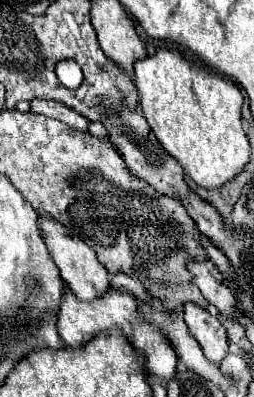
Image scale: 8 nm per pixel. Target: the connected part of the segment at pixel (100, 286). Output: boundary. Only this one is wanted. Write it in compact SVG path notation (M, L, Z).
M40 217L40 229L42 229L44 241L52 253L52 259L60 269L60 277L64 279L66 287L74 293L74 297L78 301L94 301L110 289L106 267L96 259L96 253L84 245L84 241L66 233L66 229L62 229L56 221L50 221L50 217Z

